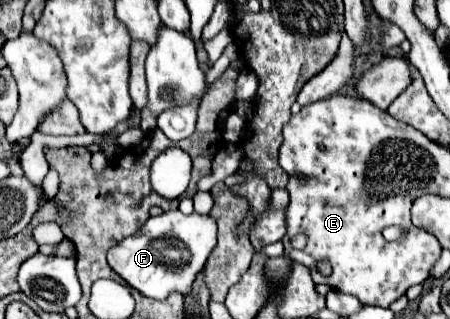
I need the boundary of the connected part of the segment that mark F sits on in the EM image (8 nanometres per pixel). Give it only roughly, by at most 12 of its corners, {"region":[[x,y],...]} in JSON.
{"region":[[211,215],[149,217],[107,261],[151,299],[187,295],[217,243]]}

